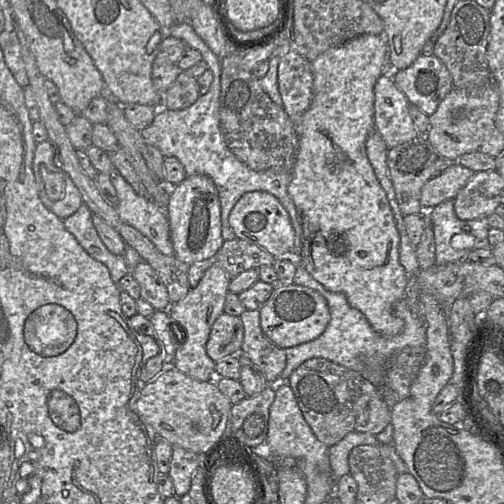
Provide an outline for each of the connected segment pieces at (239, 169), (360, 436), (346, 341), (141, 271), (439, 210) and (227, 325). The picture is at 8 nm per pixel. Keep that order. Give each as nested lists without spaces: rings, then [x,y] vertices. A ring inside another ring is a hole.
[[[188,21],[173,24],[166,31],[167,35],[183,40],[188,48],[195,48],[202,54],[202,58],[207,63],[208,69],[213,73],[213,81],[209,90],[205,94],[199,95],[196,102],[186,109],[169,110],[164,107],[156,107],[153,122],[140,131],[145,143],[157,147],[164,157],[177,158],[184,166],[187,176],[203,174],[213,180],[221,205],[221,236],[224,240],[232,240],[236,237],[229,225],[229,214],[234,205],[245,193],[260,190],[274,195],[288,212],[295,231],[295,251],[299,252],[302,227],[297,217],[295,205],[288,194],[288,185],[292,180],[292,172],[276,173],[252,170],[230,151],[220,129],[220,58],[213,53]]]
[[[351,432],[340,442],[329,447],[329,460],[336,479],[349,474],[348,457],[353,448],[360,445],[381,445],[376,435],[362,432]]]
[[[297,264],[293,283],[319,292],[327,301],[330,320],[324,332],[316,339],[284,349],[286,353],[286,367],[279,377],[279,382],[287,382],[290,374],[301,363],[316,357],[330,360],[356,372],[363,370],[364,366],[366,366],[368,370],[381,372],[382,376],[385,376],[388,368],[388,358],[392,354],[406,346],[426,345],[424,321],[416,313],[412,313],[405,297],[393,304],[394,315],[404,321],[402,332],[393,337],[383,337],[371,327],[361,311],[350,306],[344,294],[327,290],[301,265]]]
[[[145,261],[139,262],[130,270],[140,287],[140,297],[155,310],[167,310],[170,300],[167,289],[156,271]]]
[[[446,200],[425,212],[434,233],[434,265],[467,260],[468,253],[474,249],[492,248],[488,241],[487,217],[459,219],[454,211],[454,200]]]
[[[223,312],[211,327],[206,353],[214,362],[239,354],[243,336],[244,328],[240,317]]]

